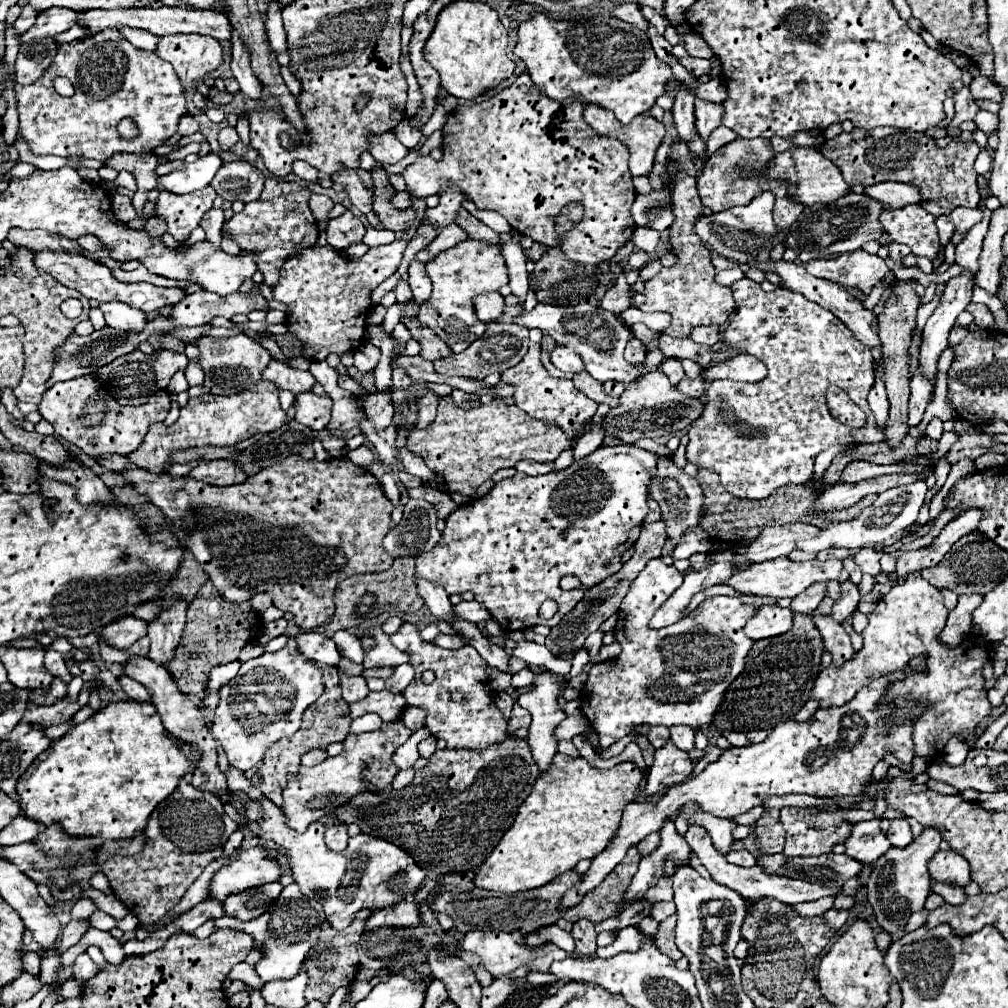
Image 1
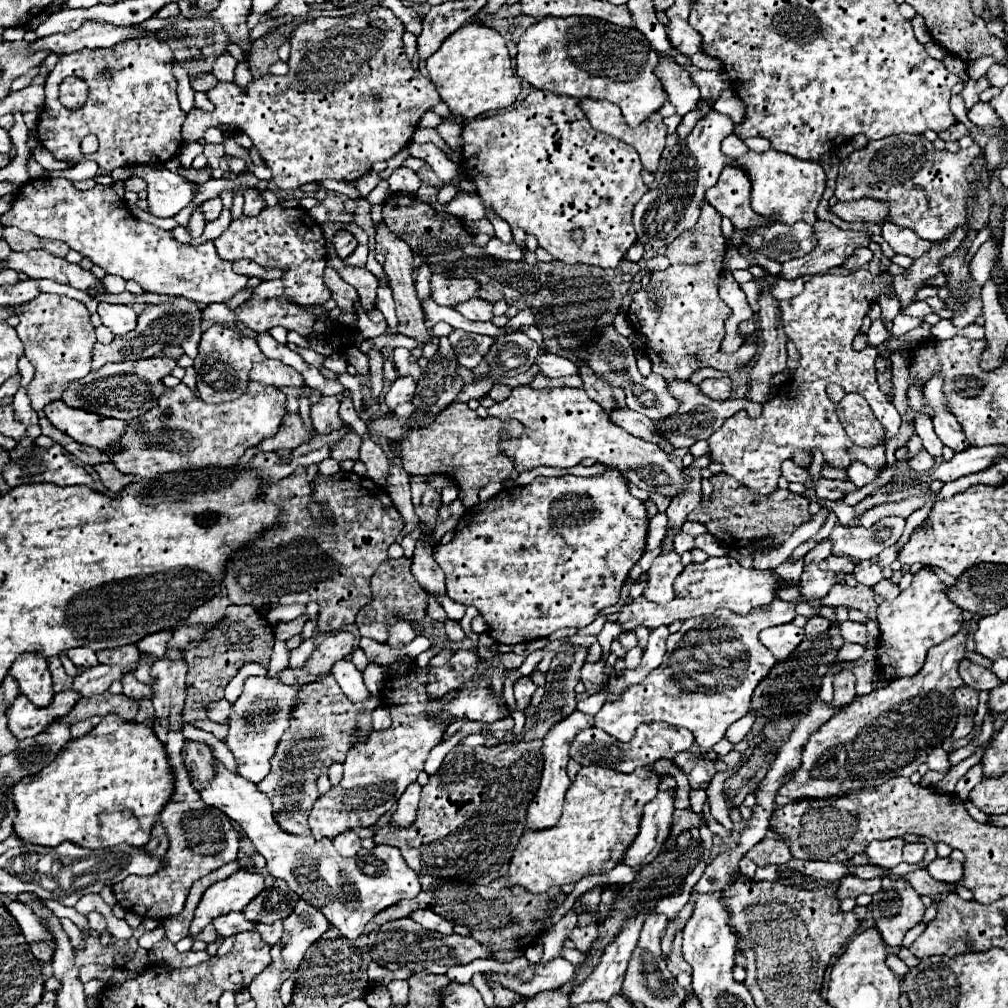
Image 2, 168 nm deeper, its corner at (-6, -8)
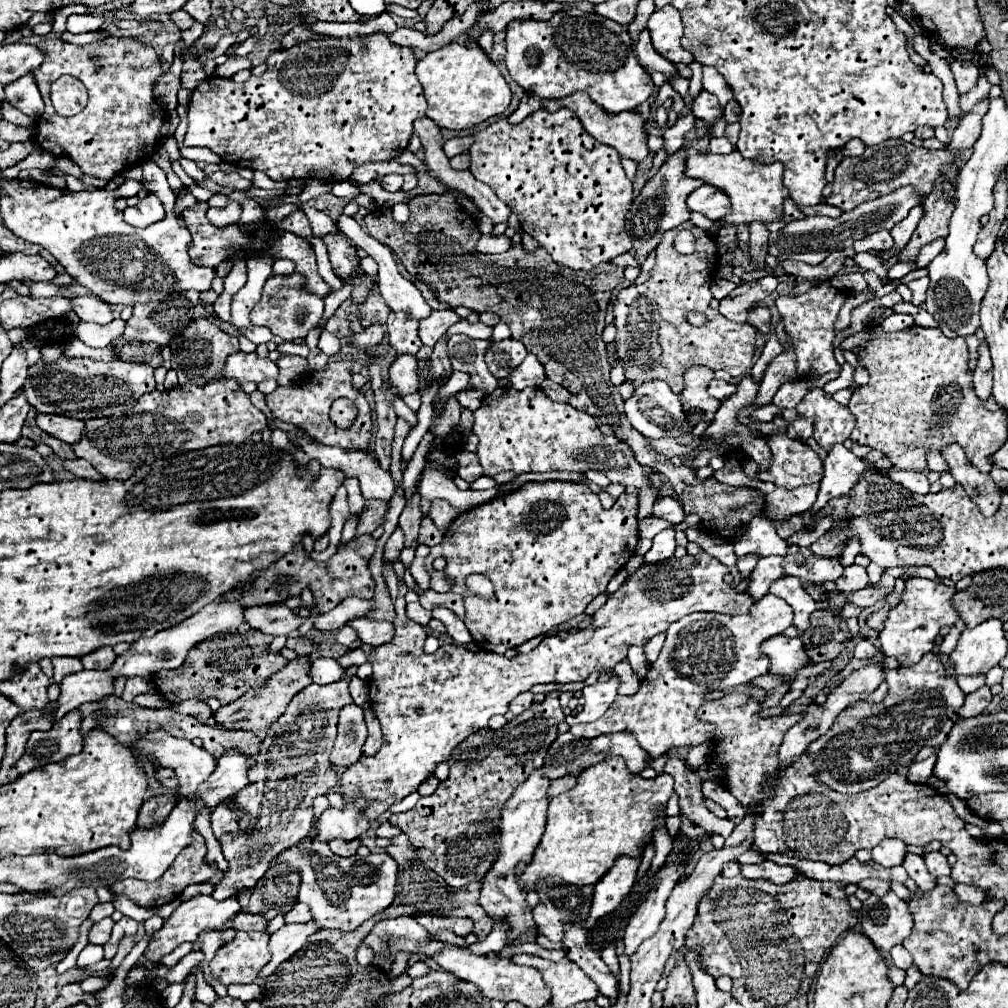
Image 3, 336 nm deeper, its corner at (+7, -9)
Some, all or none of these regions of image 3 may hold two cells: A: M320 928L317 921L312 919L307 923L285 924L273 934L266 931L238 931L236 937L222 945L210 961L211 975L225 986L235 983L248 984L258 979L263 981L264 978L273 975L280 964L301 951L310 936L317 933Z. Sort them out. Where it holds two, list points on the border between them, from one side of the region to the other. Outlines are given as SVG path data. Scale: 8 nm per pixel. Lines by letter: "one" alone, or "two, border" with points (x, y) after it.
A: two, border (271, 934), (268, 939), (270, 959), (259, 971), (259, 978)

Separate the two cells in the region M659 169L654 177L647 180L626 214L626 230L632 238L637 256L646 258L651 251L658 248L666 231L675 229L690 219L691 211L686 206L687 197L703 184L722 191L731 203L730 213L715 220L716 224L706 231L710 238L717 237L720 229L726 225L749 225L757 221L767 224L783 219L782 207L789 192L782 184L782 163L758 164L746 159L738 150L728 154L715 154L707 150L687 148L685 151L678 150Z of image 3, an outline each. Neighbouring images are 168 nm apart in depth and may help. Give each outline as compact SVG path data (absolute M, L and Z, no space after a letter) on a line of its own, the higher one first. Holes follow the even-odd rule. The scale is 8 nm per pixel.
M687 148L684 151L683 174L687 178L698 179L707 186L716 187L726 194L731 203L730 213L722 219L715 220L716 224L707 230L710 238L715 238L722 227L726 225L749 225L752 222L772 223L783 219L784 200L789 197L789 192L782 184L784 168L782 163L762 165L746 159L740 151L735 150L728 154L715 154L711 151L697 151L697 148Z
M678 150L661 165L654 177L647 180L646 185L632 202L632 206L626 214L625 224L637 256L646 258L651 251L658 248L666 231L675 229L690 219L691 211L686 206L687 197L692 191L701 187L703 182L687 178L687 175L683 174L683 168L684 151Z

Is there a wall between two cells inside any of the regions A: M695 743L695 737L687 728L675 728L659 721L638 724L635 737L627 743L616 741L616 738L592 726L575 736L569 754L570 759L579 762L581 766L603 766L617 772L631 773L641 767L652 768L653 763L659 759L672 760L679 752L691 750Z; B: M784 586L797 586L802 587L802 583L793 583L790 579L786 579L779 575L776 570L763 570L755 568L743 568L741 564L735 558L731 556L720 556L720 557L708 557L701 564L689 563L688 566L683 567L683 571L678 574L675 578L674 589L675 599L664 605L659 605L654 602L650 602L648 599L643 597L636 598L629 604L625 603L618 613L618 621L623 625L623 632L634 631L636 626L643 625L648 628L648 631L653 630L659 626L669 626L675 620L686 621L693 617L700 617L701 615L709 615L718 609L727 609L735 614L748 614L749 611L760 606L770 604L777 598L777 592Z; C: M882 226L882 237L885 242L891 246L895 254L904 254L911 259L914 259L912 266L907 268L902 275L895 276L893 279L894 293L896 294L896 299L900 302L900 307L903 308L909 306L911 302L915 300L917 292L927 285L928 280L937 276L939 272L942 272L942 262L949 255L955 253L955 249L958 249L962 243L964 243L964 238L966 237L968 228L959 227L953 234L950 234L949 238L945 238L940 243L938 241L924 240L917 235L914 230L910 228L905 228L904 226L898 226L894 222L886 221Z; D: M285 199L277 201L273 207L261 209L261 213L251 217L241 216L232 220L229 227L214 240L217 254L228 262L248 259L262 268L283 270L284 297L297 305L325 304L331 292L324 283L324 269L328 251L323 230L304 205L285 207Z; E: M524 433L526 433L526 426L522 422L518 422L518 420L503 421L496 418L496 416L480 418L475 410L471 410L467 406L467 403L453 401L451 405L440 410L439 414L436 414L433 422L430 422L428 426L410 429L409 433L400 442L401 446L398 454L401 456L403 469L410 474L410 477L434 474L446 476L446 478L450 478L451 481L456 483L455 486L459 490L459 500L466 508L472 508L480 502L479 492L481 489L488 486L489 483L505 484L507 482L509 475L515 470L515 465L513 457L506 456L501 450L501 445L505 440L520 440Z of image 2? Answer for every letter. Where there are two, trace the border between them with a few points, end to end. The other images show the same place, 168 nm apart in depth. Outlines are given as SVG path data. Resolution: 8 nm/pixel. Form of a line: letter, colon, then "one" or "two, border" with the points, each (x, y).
A: one
B: one
C: two, border (939, 243), (935, 244), (920, 257), (914, 259)
D: one
E: one

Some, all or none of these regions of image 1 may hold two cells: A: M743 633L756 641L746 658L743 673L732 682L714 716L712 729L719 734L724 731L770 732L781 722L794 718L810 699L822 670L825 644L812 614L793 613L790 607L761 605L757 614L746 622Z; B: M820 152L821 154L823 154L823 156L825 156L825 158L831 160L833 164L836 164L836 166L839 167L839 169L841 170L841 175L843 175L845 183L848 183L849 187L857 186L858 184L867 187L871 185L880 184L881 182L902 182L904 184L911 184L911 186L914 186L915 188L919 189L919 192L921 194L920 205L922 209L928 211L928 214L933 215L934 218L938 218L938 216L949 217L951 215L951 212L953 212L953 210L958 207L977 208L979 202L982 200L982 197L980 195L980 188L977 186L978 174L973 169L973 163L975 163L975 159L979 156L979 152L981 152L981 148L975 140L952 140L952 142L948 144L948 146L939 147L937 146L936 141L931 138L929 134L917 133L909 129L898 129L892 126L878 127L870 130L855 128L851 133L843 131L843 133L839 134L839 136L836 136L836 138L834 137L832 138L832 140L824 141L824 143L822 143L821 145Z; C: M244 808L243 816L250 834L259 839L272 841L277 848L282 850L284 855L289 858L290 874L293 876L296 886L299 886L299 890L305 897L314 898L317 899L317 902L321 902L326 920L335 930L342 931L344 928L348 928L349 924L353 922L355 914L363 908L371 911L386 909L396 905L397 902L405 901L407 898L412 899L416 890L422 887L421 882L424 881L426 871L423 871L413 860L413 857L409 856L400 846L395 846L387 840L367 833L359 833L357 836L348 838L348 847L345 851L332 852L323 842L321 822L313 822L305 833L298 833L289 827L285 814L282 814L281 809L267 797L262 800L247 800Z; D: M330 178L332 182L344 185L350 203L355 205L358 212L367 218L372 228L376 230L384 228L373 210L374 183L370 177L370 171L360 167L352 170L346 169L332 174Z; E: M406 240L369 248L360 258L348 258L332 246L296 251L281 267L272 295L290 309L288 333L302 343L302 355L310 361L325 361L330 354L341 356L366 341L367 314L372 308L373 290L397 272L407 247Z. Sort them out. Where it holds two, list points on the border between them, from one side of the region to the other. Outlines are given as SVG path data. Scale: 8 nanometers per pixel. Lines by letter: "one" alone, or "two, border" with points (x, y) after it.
A: two, border (794, 613), (789, 631), (756, 641)
B: one
C: one
D: one
E: one

